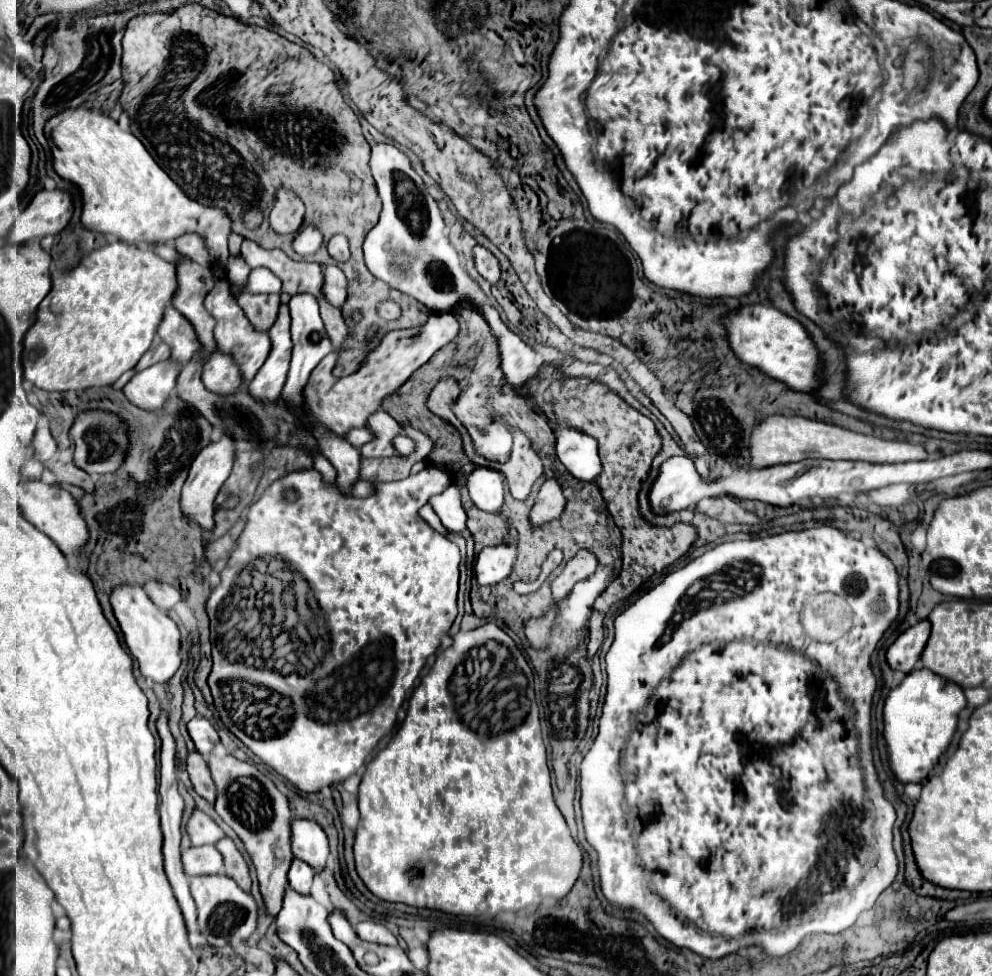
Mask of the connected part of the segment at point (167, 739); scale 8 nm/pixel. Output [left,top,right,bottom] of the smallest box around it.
[156,709,198,931]

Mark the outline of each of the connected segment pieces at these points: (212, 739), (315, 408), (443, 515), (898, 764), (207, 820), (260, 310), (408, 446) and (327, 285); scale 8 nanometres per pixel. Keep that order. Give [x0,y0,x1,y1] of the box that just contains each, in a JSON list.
[[188,717,220,755],[304,313,458,437],[428,485,466,533],[884,669,966,783],[186,807,224,847],[238,293,278,331],[394,435,414,455],[322,267,346,305]]

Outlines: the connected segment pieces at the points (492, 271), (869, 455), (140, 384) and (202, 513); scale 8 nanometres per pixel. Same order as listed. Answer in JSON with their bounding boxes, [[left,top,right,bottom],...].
[[474,245,500,283],[748,415,928,467],[122,359,182,413],[180,435,234,533]]

